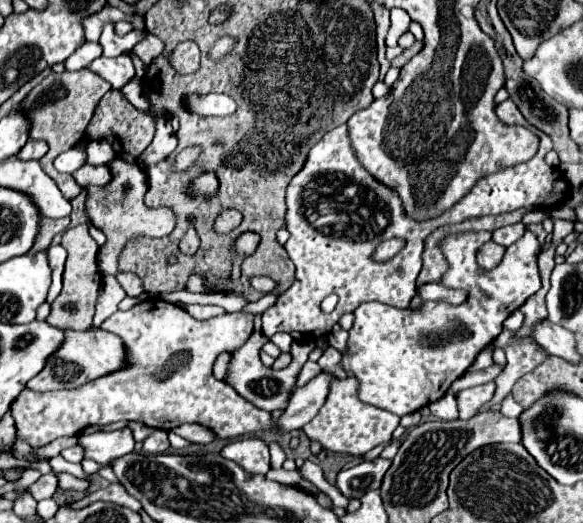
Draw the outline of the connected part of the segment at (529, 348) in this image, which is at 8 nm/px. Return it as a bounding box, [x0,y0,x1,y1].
[479,331,547,413]

